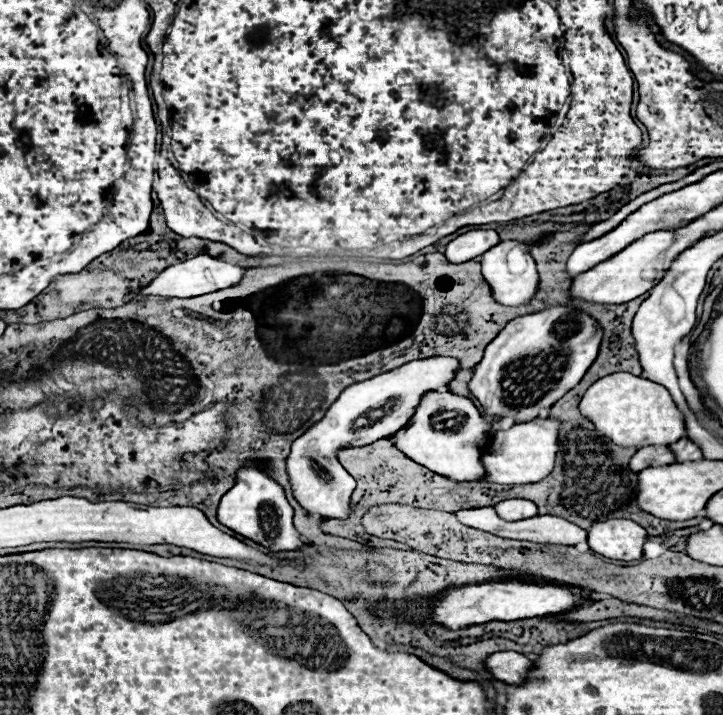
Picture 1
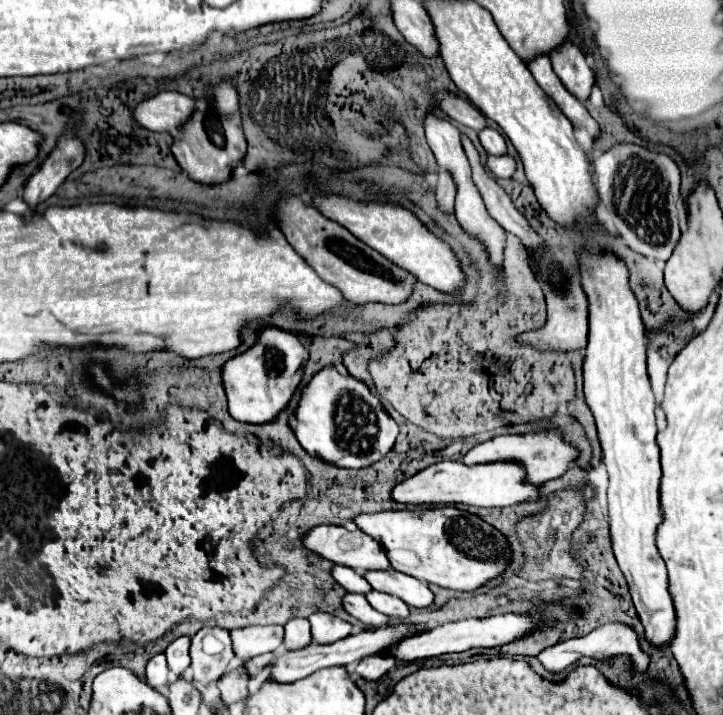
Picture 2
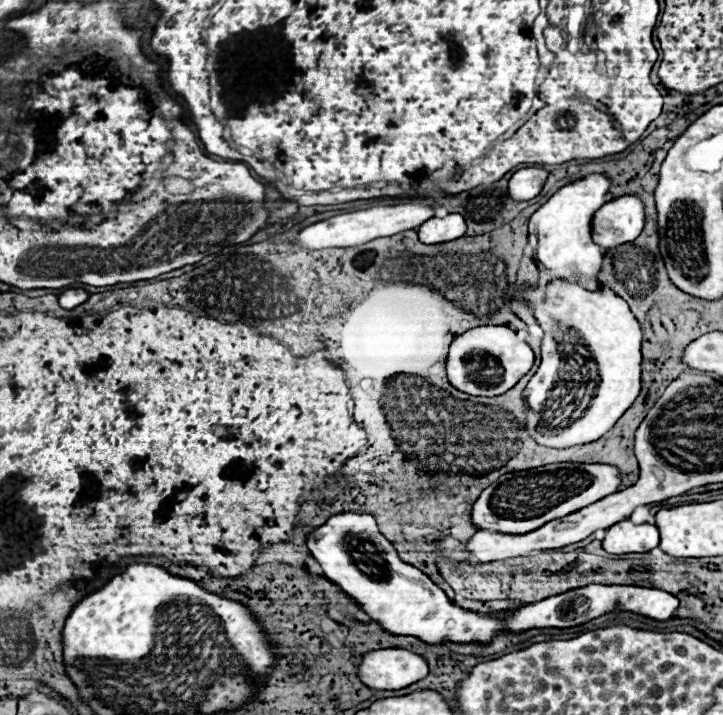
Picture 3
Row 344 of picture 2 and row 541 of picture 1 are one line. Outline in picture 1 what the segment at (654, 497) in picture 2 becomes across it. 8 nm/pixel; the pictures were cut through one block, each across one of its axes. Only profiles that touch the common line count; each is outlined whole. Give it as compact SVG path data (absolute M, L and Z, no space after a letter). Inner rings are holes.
M606 520L596 522L588 530L588 544L594 552L612 560L638 560L646 530L632 520Z

